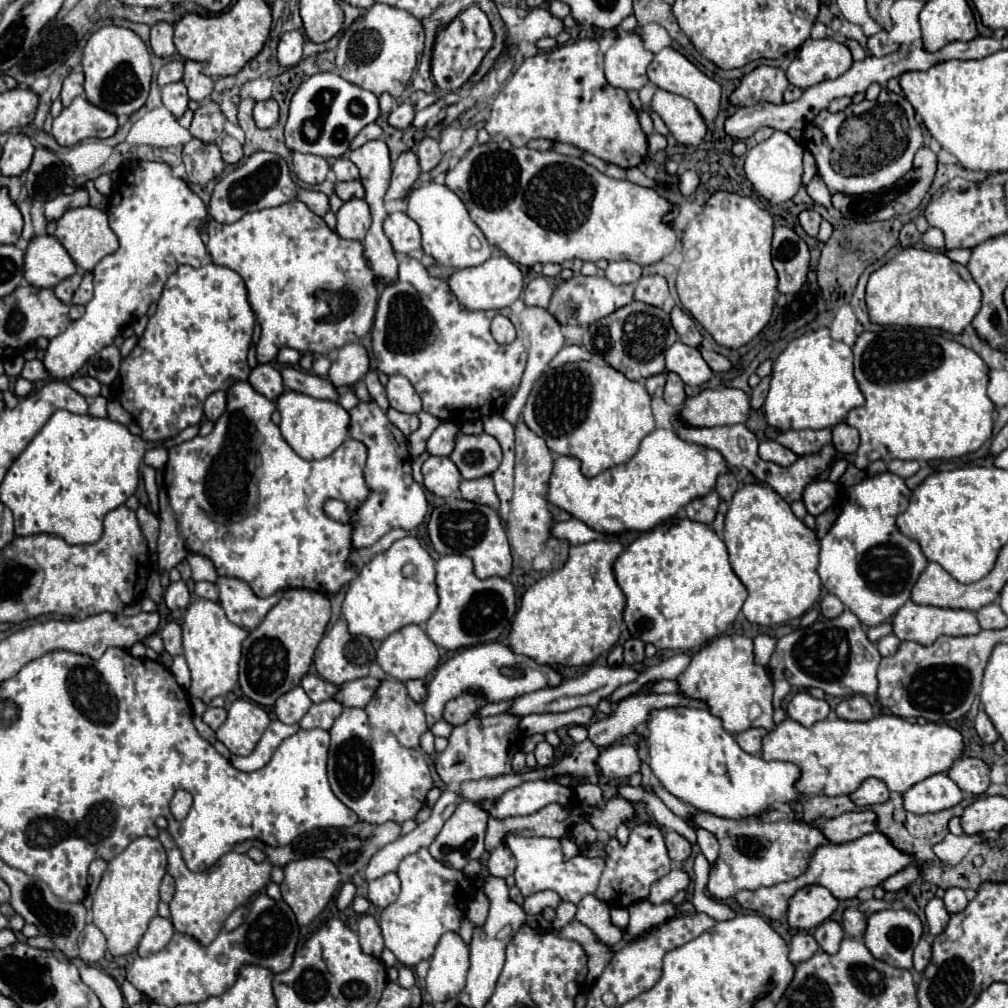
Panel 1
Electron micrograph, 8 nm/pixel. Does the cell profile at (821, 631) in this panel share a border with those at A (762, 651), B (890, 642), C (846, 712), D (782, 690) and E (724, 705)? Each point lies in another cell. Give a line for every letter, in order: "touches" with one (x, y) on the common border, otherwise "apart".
A: touches (772, 653)
B: touches (878, 649)
C: touches (856, 694)
D: touches (784, 680)
E: touches (769, 673)

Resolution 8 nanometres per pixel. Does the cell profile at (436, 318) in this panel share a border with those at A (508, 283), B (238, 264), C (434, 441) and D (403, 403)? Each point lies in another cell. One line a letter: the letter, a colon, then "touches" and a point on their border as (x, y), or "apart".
A: touches (461, 302)
B: touches (376, 303)
C: touches (451, 421)
D: touches (412, 386)

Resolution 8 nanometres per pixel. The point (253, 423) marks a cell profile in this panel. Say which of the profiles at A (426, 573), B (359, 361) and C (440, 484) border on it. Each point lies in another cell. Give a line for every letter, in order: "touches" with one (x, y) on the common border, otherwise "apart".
A: touches (353, 578)
B: apart
C: apart

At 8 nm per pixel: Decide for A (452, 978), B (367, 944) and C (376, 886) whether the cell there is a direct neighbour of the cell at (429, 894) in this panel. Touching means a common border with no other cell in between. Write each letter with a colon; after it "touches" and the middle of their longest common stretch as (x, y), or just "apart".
A: touches (438, 941)
B: touches (381, 931)
C: touches (398, 893)

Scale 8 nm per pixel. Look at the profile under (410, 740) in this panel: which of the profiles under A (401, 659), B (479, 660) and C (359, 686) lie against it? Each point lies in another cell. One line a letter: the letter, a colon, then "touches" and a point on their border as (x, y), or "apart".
A: touches (396, 679)
B: touches (425, 715)
C: touches (372, 697)

